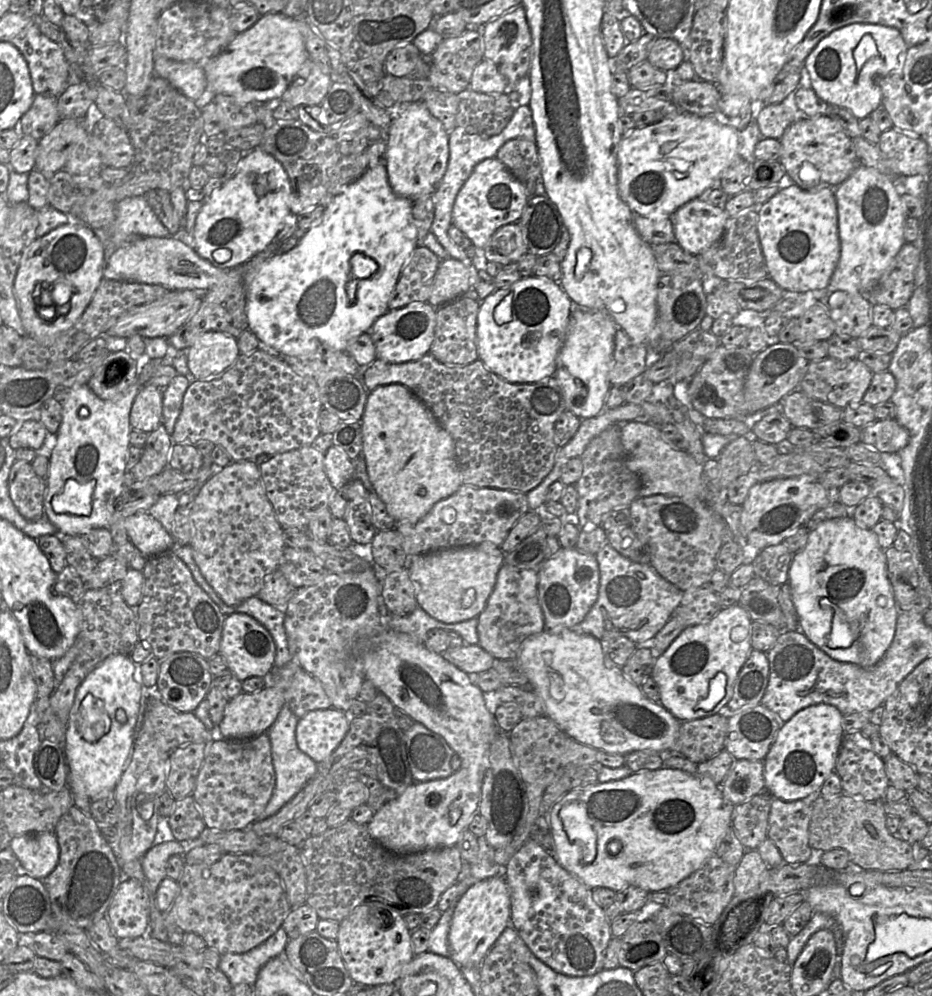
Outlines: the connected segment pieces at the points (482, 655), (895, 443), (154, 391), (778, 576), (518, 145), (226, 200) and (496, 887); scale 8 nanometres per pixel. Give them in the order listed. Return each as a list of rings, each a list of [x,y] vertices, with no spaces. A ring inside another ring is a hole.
[[[464,644],[458,649],[447,649],[445,659],[467,674],[479,674],[492,668],[495,658],[479,644]]]
[[[896,419],[877,420],[861,429],[861,443],[881,453],[897,453],[909,442],[909,432]]]
[[[144,385],[135,397],[129,415],[132,430],[151,433],[162,423],[162,389]]]
[[[784,543],[765,547],[752,563],[754,577],[773,585],[786,584],[793,555]]]
[[[527,139],[507,141],[497,152],[499,159],[520,181],[539,181],[542,178],[541,161],[536,142]]]
[[[261,148],[243,152],[243,157],[233,176],[228,181],[223,182],[221,187],[216,188],[209,197],[205,195],[204,204],[195,222],[193,248],[200,257],[221,269],[231,269],[244,264],[275,241],[280,225],[290,213],[290,193],[291,184],[288,174],[278,160]],[[219,249],[231,251],[231,257],[228,261],[218,263],[213,259],[213,253]]]
[[[492,877],[476,882],[458,900],[448,934],[450,958],[459,967],[479,968],[497,939],[510,925],[511,896],[507,882]]]

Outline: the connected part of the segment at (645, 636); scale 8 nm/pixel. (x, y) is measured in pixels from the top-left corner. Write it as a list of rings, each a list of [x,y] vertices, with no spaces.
[[[608,543],[601,547],[595,554],[595,558],[600,574],[597,600],[584,619],[571,629],[591,635],[601,641],[602,644],[621,636],[629,638],[635,644],[655,637],[672,616],[684,592],[660,576],[650,565],[639,564],[629,560]]]

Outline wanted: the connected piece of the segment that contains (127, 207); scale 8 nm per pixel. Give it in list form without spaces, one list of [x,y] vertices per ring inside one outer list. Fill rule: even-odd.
[[[133,196],[116,203],[116,219],[107,229],[93,229],[105,250],[105,265],[118,248],[140,237],[170,237],[170,232],[153,211],[145,196]]]

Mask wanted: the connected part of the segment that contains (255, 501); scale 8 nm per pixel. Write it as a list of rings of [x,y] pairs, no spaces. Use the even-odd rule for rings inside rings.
[[[255,461],[231,462],[207,480],[190,506],[190,546],[193,558],[208,584],[230,606],[256,596],[266,577],[275,571],[285,548],[283,528],[266,497]]]

